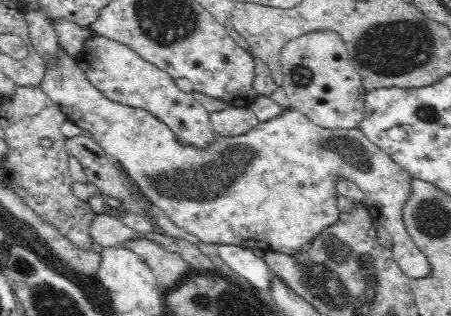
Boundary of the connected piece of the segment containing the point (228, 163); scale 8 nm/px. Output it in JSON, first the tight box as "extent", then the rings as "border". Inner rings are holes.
{"extent":[40,49,431,279],"border":[[[59,49],[53,63],[47,64],[45,78],[40,89],[51,101],[54,101],[69,115],[69,121],[75,123],[82,131],[88,131],[97,144],[108,156],[114,156],[130,177],[133,185],[140,190],[140,195],[165,211],[165,215],[178,227],[198,237],[204,243],[238,245],[248,249],[260,249],[294,253],[307,249],[312,240],[328,226],[338,220],[337,190],[335,183],[344,177],[358,185],[365,195],[364,201],[369,205],[372,215],[390,235],[394,244],[394,257],[399,268],[411,279],[422,279],[431,274],[428,258],[411,240],[411,235],[404,225],[404,207],[413,194],[412,185],[416,179],[383,149],[374,145],[361,130],[331,130],[316,125],[306,115],[294,108],[287,109],[272,121],[260,122],[243,136],[226,137],[216,135],[215,140],[203,147],[183,143],[158,118],[142,110],[132,108],[116,101],[108,100],[100,91],[90,88],[88,77],[80,66],[81,56],[70,55]],[[56,91],[66,91],[69,96],[76,95],[77,101],[60,101]]]}

